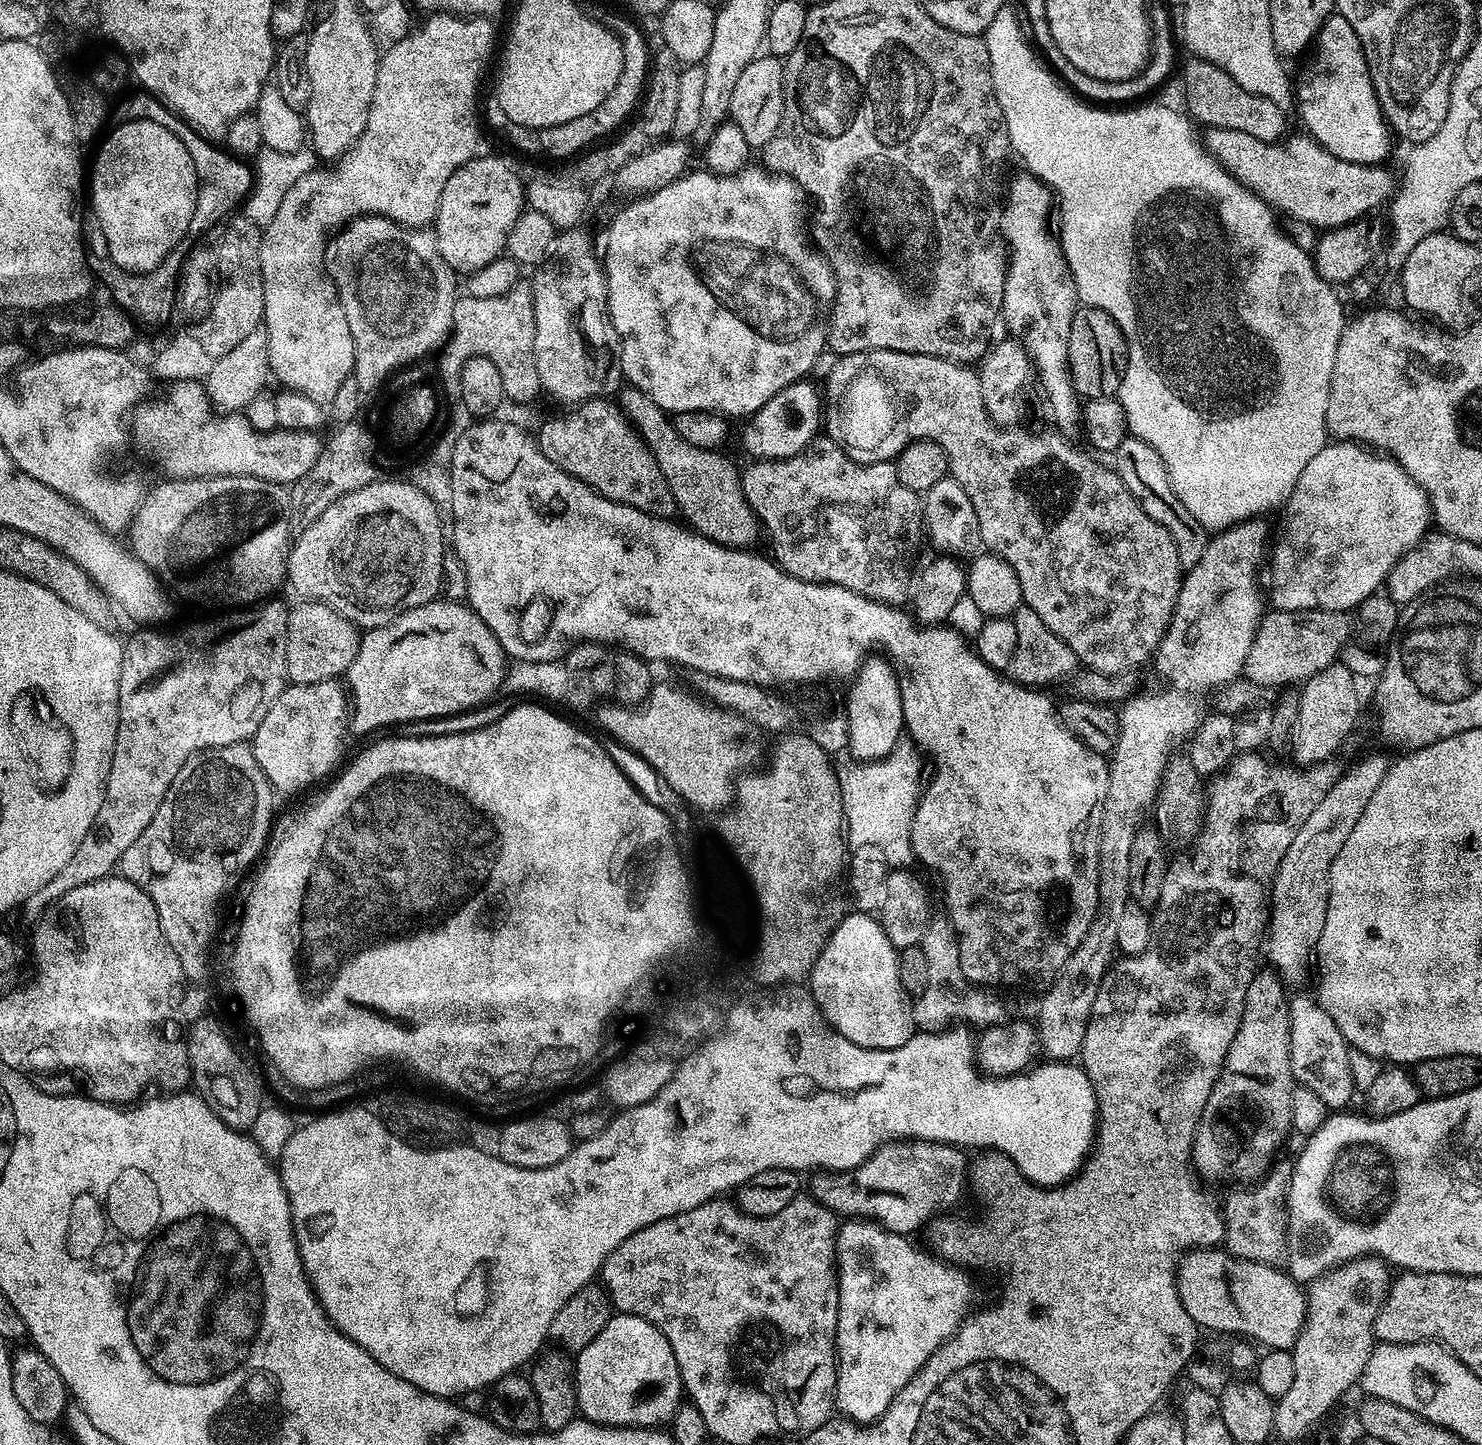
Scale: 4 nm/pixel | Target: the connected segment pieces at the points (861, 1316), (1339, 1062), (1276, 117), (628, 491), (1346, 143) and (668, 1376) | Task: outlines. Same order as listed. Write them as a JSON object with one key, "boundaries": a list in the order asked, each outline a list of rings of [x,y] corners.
{"boundaries":[[[[859,1218],[845,1219],[839,1225],[836,1234],[836,1267],[840,1289],[838,1290],[838,1326],[836,1327],[836,1399],[834,1404],[839,1411],[841,1408],[844,1411],[841,1413],[850,1420],[857,1422],[879,1420],[880,1415],[890,1406],[890,1402],[904,1389],[906,1382],[910,1382],[910,1378],[914,1378],[917,1370],[928,1361],[930,1354],[937,1352],[955,1334],[969,1311],[968,1299],[972,1296],[972,1288],[968,1285],[967,1278],[960,1273],[963,1271],[945,1262],[939,1255],[933,1254],[931,1251],[928,1253],[923,1252],[920,1248],[915,1248],[908,1240],[911,1239],[907,1235],[892,1232],[889,1228],[884,1228],[873,1221]]],[[[1300,996],[1291,1001],[1288,1013],[1292,1015],[1290,1030],[1290,1066],[1293,1081],[1299,1087],[1314,1090],[1330,1110],[1344,1110],[1357,1091],[1354,1078],[1351,1077],[1349,1047],[1343,1034],[1334,1026],[1334,1018],[1315,999]]],[[[1195,58],[1189,60],[1189,64],[1184,68],[1185,106],[1183,107],[1197,125],[1242,130],[1242,134],[1251,134],[1253,138],[1258,138],[1267,144],[1275,144],[1285,139],[1286,113],[1278,106],[1274,106],[1270,98],[1262,98],[1258,94],[1250,94],[1250,90],[1242,90],[1242,86],[1238,86],[1238,82],[1234,82],[1234,78],[1226,74],[1226,70],[1210,62]]],[[[605,398],[585,400],[568,410],[565,416],[556,416],[553,420],[548,420],[538,431],[538,443],[542,454],[554,462],[566,474],[586,482],[598,494],[610,498],[616,504],[634,506],[634,510],[642,510],[651,516],[662,516],[672,518],[677,515],[675,498],[672,497],[670,486],[658,468],[653,454],[636,431],[635,425],[628,420],[627,414],[620,407],[619,403],[612,404]]],[[[1333,14],[1328,17],[1328,21],[1321,26],[1320,33],[1316,35],[1315,48],[1316,53],[1313,54],[1308,69],[1301,74],[1300,84],[1298,80],[1294,88],[1294,104],[1298,112],[1300,108],[1301,122],[1308,127],[1305,128],[1307,135],[1321,144],[1331,156],[1337,156],[1346,162],[1383,165],[1388,151],[1392,148],[1392,140],[1388,137],[1390,127],[1380,108],[1375,88],[1371,84],[1370,70],[1367,69],[1358,35],[1350,23],[1346,22],[1346,18]]],[[[613,1314],[610,1322],[586,1346],[574,1356],[576,1377],[576,1407],[579,1415],[595,1424],[607,1424],[615,1428],[660,1428],[671,1421],[682,1402],[684,1383],[680,1380],[680,1367],[674,1358],[670,1342],[649,1320],[637,1316]]]]}

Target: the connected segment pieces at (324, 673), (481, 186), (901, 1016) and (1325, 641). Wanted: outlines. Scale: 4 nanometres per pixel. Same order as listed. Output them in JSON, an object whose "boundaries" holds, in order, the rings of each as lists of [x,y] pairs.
{"boundaries":[[[[317,600],[291,605],[286,634],[286,666],[293,684],[317,684],[343,677],[360,649],[361,629]]],[[[477,155],[467,160],[460,169],[446,182],[446,190],[442,190],[438,210],[434,221],[436,245],[452,271],[467,274],[482,270],[490,262],[505,255],[508,247],[508,235],[514,230],[514,222],[518,222],[521,212],[526,208],[526,188],[520,184],[520,176],[500,156]]],[[[852,910],[832,932],[818,962],[814,962],[810,977],[810,991],[828,1023],[850,1042],[863,1048],[897,1048],[905,1044],[918,1029],[912,1013],[913,997],[902,986],[898,950],[886,936],[875,915]]],[[[1265,611],[1256,628],[1256,637],[1246,654],[1243,675],[1260,690],[1280,690],[1285,686],[1297,685],[1326,670],[1326,666],[1337,663],[1340,649],[1349,638],[1350,616],[1346,612]]]]}

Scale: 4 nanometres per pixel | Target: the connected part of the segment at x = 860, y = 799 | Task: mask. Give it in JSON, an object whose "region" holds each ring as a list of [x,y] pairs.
{"region":[[[898,743],[888,756],[880,760],[851,762],[845,768],[836,768],[846,809],[847,843],[865,848],[875,847],[888,862],[899,858],[900,848],[909,847],[912,819],[916,813],[916,803],[922,795],[921,753],[911,743],[908,744]]]}

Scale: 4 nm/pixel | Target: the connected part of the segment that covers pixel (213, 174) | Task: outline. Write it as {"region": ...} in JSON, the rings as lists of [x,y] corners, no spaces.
{"region":[[[143,90],[137,91],[137,93],[137,96],[125,95],[123,97],[125,100],[117,108],[114,108],[114,116],[117,116],[115,119],[121,124],[131,120],[158,122],[158,126],[166,126],[166,130],[170,130],[170,134],[175,134],[184,143],[186,150],[190,150],[190,158],[194,158],[197,183],[196,205],[194,206],[194,214],[190,218],[188,236],[192,238],[200,236],[203,232],[210,231],[219,220],[221,222],[227,221],[243,205],[248,193],[252,191],[253,169],[249,165],[247,168],[244,165],[247,163],[243,159],[233,156],[223,147],[198,135],[191,124],[187,124],[176,113],[171,112],[161,100],[148,95]]]}

